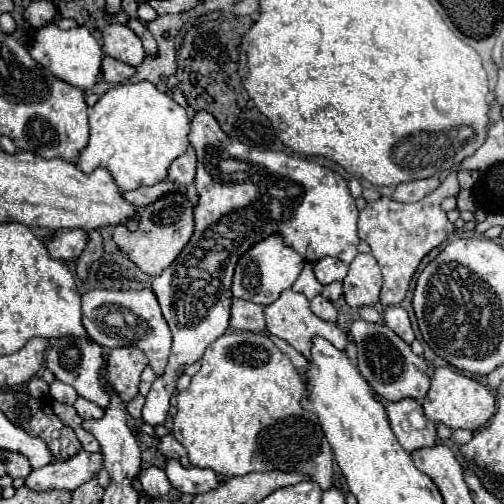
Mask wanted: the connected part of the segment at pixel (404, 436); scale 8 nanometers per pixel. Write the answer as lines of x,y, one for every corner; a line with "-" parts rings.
404,398
398,402
388,402
386,410
392,430
408,454
436,444
436,424
424,416
418,400

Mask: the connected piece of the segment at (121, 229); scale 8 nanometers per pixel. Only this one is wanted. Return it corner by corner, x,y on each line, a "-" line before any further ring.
184,190
178,192
170,192
164,194
162,198
158,198
156,202
136,208
136,214
140,216
140,226
138,230
128,230
124,224
118,224
114,228
114,242
118,244
118,248
130,256
132,262
138,264
138,268
146,274
158,276
164,268
168,268
178,254
182,252
182,248
188,244
192,232
194,232
194,216
192,216
192,204
186,196

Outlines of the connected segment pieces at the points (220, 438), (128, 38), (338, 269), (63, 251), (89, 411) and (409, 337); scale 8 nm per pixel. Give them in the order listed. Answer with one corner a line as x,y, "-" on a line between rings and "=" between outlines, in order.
230,332
230,334
222,334
216,342
212,342
204,356
202,356
202,368
196,372
196,376
192,376
192,384
180,392
176,398
178,398
178,412
174,416
174,436
176,440
186,448
188,452
188,458
190,458
190,464
192,466
200,466
200,468
212,468
214,472
222,474
224,478
234,478
234,476
244,476
244,474
250,474
250,472
270,472
270,470
282,470
282,472
302,472
306,476
310,476
314,482
320,484
322,490
330,488
332,486
332,448
330,444
326,442
324,438
324,432
320,428
320,422
318,418
304,410
300,406
300,400
306,396
306,382
302,380
302,376
298,374
298,370
292,366
290,358
286,354
282,354
274,342
262,334
262,332
=
108,24
102,36
104,36
104,46
102,46
104,54
120,62
126,62
130,66
138,66
146,58
142,40
126,24
=
328,256
328,258
322,258
322,260
314,262
314,274
316,274
320,284
330,284
334,280
344,280
346,272
348,272
348,266
338,258
=
64,230
52,232
46,238
46,248
54,260
78,260
86,242
88,234
84,230
=
78,398
78,400
74,402
74,408
78,410
78,414
80,414
84,420
88,420
88,418
102,418
102,414
104,414
104,410
102,410
100,406
96,406
94,402
90,402
90,400
86,400
86,398
=
388,306
384,312
384,324
388,328
392,328
404,342
410,344
414,340
414,330
410,326
410,318
402,306

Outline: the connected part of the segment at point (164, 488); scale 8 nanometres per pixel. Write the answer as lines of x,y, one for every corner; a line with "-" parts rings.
150,466
150,468
142,470
140,482
142,482
144,490
146,490
152,498
162,498
162,496
166,496
168,490
172,488
166,472
164,472
162,468
158,468
158,466

